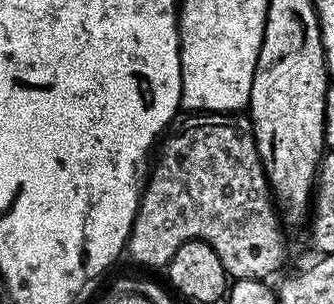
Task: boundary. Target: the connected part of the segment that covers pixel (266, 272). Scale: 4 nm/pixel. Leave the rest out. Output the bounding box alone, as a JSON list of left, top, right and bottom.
[128,114,286,281]

